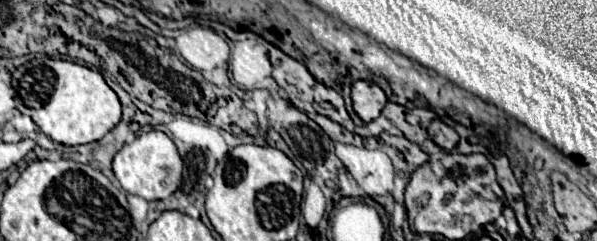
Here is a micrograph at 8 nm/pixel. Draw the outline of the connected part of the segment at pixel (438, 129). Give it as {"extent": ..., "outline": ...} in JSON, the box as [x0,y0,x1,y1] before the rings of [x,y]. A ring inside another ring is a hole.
{"extent":[427,120,459,150],"outline":[[[433,120],[427,130],[429,130],[429,138],[431,138],[435,144],[439,144],[441,148],[445,148],[445,150],[455,150],[455,148],[457,148],[457,144],[459,144],[459,134],[457,134],[451,126],[443,124],[441,120]]]}

